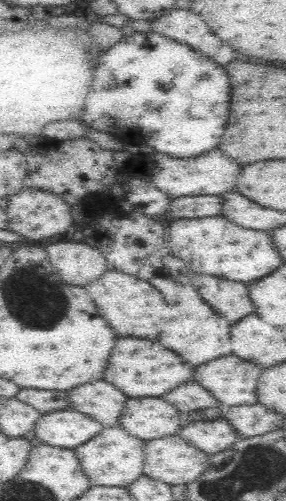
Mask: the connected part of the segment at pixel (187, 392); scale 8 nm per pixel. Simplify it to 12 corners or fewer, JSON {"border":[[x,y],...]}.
{"border":[[195,381],[171,389],[163,399],[187,415],[222,407]]}

